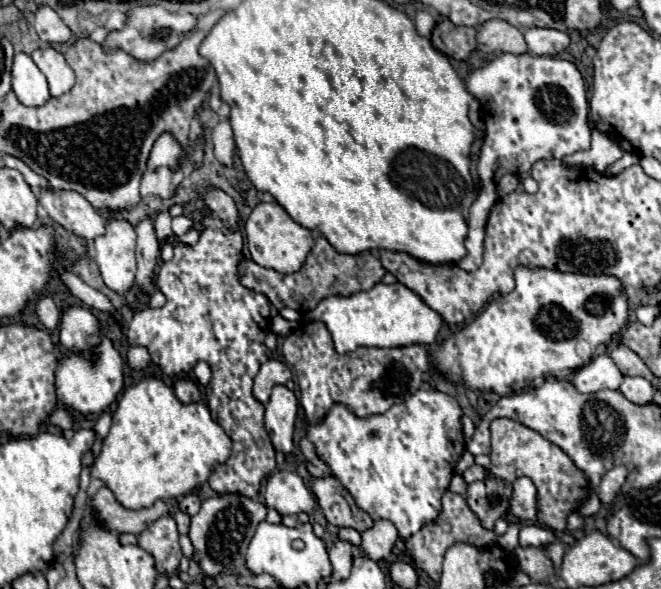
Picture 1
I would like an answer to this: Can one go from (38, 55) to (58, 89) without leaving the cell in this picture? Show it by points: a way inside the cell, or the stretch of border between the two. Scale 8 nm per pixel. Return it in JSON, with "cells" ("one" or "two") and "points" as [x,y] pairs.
{"cells":"one","points":[[41,63]]}

